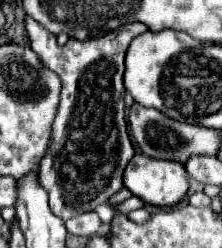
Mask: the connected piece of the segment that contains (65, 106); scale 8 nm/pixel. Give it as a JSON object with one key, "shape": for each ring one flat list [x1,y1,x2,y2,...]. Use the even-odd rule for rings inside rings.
{"shape":[[29,16,23,18,23,24,31,48,63,82,51,144,47,156,41,160,37,178,49,194,51,212,61,220,69,220,77,214,95,210,95,206,107,202,123,188,123,170,135,154,125,124,123,60,129,42,147,32,147,26,141,22,123,24,103,38,91,38,87,42,69,40,65,46,59,46,55,36]]}

